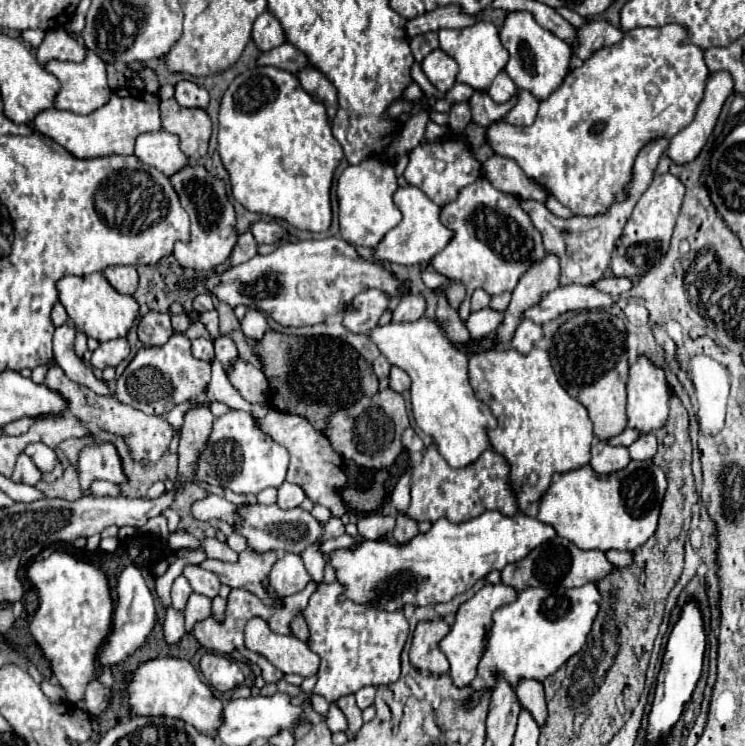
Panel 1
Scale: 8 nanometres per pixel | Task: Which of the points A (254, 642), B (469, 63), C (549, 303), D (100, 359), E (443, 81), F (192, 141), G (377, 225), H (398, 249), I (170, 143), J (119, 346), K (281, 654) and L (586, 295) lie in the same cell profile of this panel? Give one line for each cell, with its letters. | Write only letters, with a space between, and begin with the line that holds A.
A K
B
C L
D J
E
F
G
H
I

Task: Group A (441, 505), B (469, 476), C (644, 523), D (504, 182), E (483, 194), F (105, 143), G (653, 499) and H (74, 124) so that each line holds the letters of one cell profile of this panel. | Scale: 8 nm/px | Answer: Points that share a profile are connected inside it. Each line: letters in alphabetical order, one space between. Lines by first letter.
A B
C G
D
E
F H

